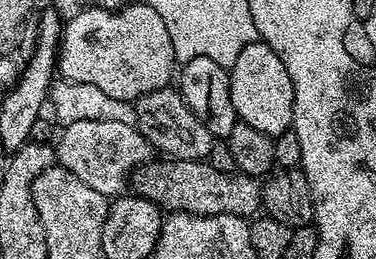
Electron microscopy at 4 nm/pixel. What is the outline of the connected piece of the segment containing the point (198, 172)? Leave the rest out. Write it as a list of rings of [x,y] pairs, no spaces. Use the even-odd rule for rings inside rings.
[[[153,159],[141,166],[131,178],[131,189],[163,211],[191,215],[235,215],[252,218],[261,209],[262,182],[245,173],[228,173],[211,167],[208,160],[179,161]],[[161,160],[161,161],[157,161]]]

